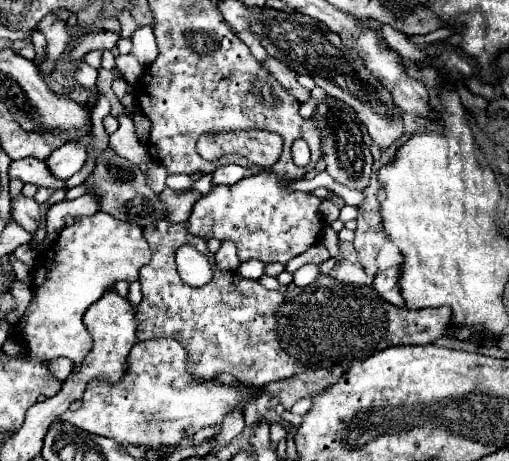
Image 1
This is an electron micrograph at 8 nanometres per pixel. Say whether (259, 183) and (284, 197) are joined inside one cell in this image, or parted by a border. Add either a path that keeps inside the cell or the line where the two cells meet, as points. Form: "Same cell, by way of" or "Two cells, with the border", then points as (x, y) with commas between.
Same cell, by way of (270, 190)

